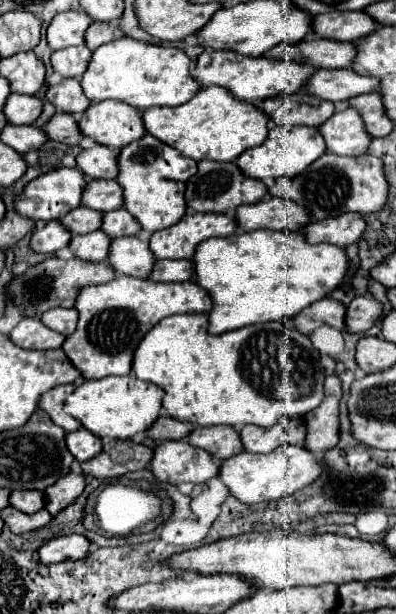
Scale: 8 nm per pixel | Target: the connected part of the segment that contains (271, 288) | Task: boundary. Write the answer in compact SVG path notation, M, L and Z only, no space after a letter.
M265 229L235 233L229 237L211 237L199 243L193 263L195 281L207 289L213 299L213 309L209 311L209 333L225 333L265 321L289 321L307 305L323 299L327 293L337 289L351 267L347 251L337 245L311 245L303 233L281 233Z

